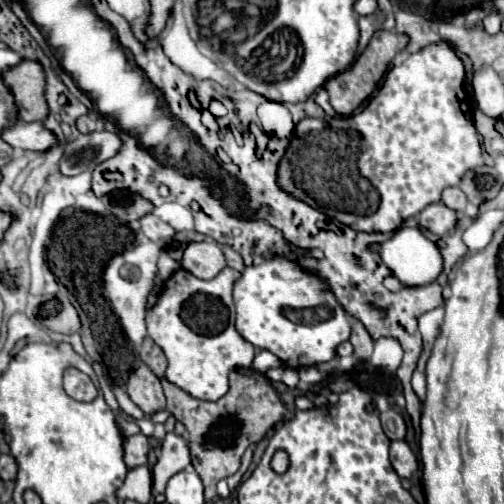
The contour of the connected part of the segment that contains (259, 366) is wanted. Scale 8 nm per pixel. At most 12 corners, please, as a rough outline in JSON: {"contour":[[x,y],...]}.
{"contour":[[260,350],[252,368],[266,374],[282,362],[268,350]]}

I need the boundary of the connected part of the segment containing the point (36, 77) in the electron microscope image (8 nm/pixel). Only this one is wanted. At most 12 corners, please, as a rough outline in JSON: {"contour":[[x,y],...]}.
{"contour":[[24,60],[4,74],[24,122],[48,116],[44,68]]}

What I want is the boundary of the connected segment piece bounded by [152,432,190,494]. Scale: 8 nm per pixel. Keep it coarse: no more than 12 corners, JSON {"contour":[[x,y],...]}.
{"contour":[[168,432],[152,470],[152,490],[162,494],[168,480],[190,466],[184,436]]}

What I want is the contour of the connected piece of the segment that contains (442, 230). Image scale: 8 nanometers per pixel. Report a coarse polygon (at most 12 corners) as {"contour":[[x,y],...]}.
{"contour":[[442,202],[416,216],[436,236],[454,232],[458,216]]}

